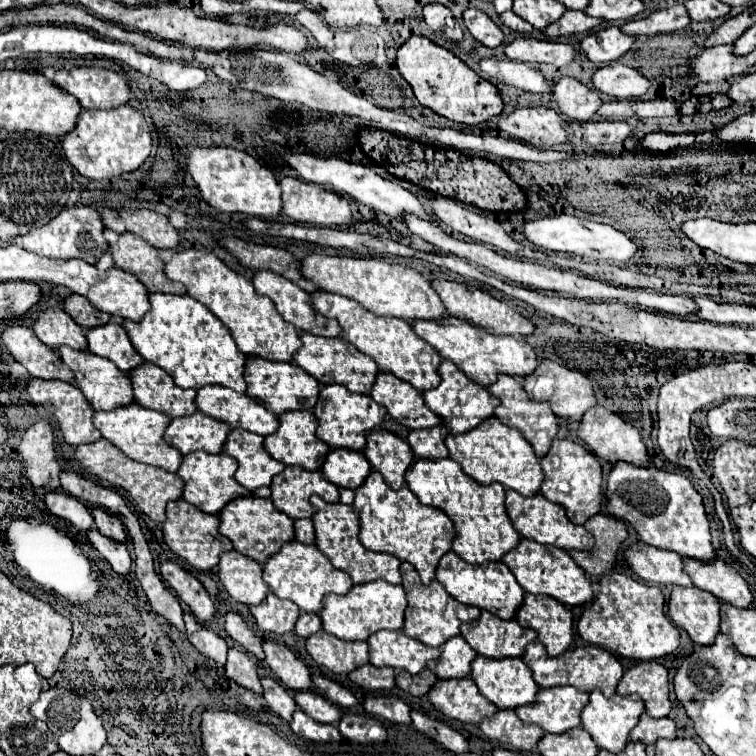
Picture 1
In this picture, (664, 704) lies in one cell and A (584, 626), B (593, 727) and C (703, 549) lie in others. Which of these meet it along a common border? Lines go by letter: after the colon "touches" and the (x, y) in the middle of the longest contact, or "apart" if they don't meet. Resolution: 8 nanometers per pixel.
A: touches (650, 660)
B: touches (637, 695)
C: apart

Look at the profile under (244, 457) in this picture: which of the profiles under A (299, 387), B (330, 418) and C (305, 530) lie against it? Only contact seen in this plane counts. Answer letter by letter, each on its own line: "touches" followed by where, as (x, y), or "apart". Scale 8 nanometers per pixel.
A: apart
B: apart
C: apart

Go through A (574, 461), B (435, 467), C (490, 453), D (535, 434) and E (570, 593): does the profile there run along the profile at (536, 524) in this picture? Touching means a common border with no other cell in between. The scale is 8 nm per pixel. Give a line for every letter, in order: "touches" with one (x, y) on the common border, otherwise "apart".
A: touches (563, 507)
B: touches (509, 516)
C: touches (521, 494)
D: apart
E: touches (544, 543)

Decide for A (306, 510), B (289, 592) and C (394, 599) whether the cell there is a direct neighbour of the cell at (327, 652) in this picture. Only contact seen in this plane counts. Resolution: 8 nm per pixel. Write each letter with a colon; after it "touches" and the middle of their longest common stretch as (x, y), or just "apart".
A: apart
B: apart
C: touches (342, 639)

